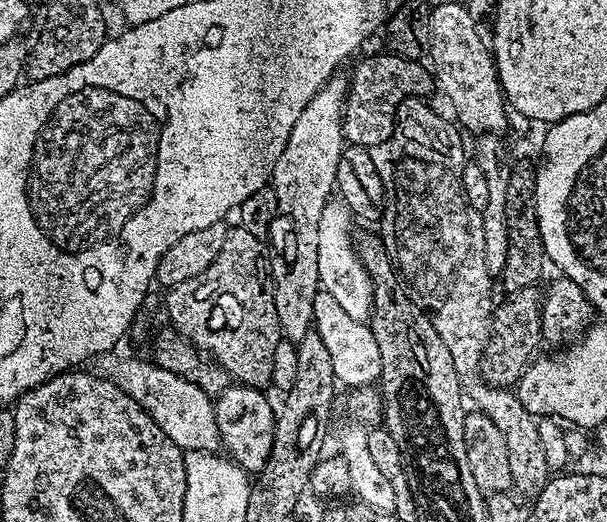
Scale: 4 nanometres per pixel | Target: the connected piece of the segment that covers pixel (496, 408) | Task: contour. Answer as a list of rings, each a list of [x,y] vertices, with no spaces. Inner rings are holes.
[[[504,387],[468,388],[467,395],[473,398],[472,406],[482,411],[491,421],[495,421],[499,433],[503,433],[503,441],[507,443],[507,461],[511,463],[511,477],[513,478],[512,490],[518,496],[529,495],[536,497],[551,478],[551,468],[543,457],[543,447],[539,441],[538,420],[532,411],[528,411],[520,403],[518,396],[512,390]],[[521,494],[521,495],[520,495]]]

